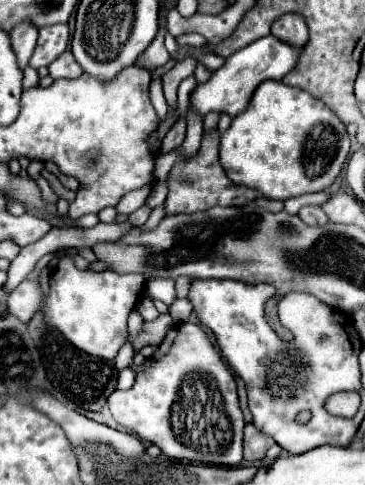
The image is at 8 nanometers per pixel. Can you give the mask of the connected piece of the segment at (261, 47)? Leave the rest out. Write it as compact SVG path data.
M273 35L261 37L257 41L253 41L251 45L239 49L237 53L233 53L231 57L225 59L225 65L221 69L217 69L211 79L203 85L199 85L193 91L191 97L191 105L197 113L207 115L209 111L219 111L219 113L229 113L231 117L235 117L237 113L245 111L245 107L249 105L249 99L253 95L253 91L259 87L259 83L277 77L279 81L293 71L293 67L297 67L297 55L301 55L303 47L293 47L285 41L279 41Z

